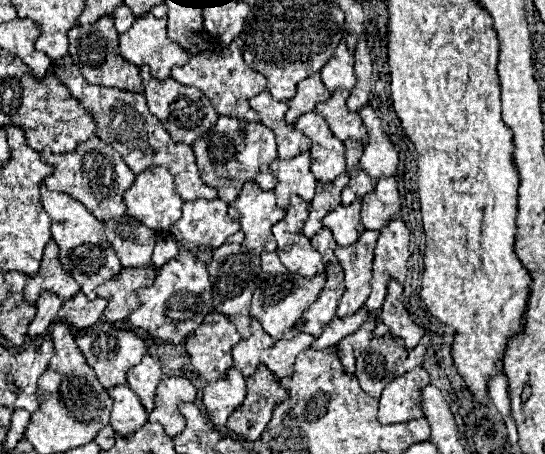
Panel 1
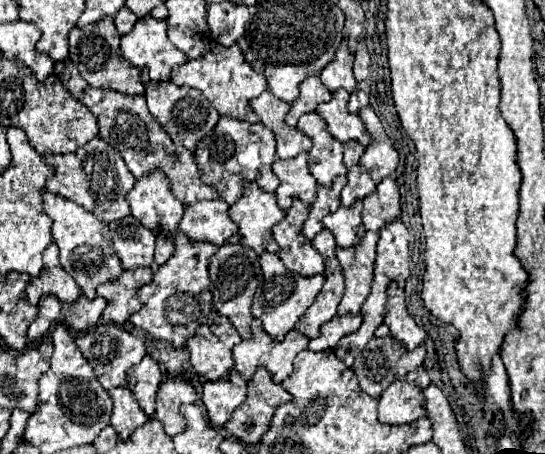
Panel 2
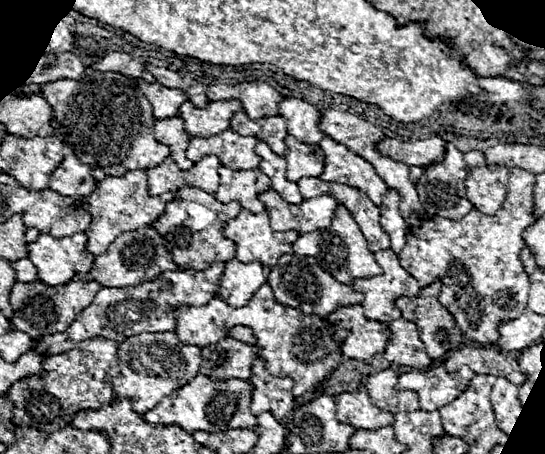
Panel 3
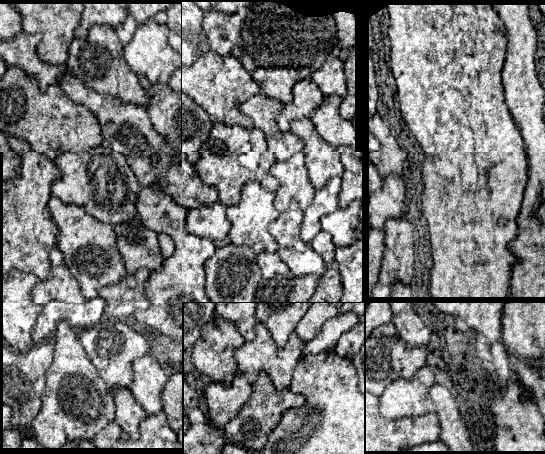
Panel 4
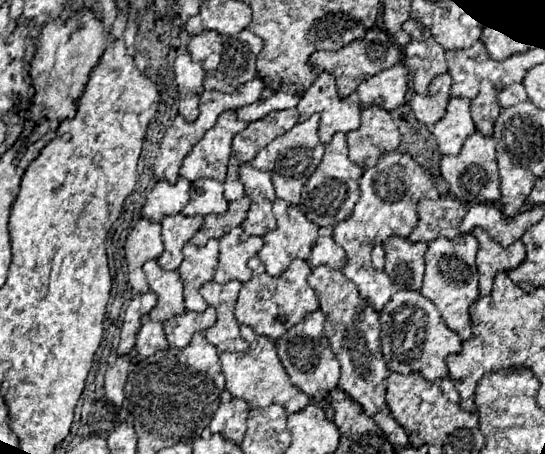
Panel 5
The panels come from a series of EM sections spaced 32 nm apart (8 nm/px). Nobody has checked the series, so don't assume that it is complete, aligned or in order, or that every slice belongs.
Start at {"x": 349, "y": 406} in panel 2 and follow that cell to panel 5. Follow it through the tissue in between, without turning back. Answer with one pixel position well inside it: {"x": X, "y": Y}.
{"x": 324, "y": 10}

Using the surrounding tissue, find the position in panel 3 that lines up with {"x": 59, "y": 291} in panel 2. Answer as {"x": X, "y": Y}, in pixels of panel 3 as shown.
{"x": 237, "y": 447}

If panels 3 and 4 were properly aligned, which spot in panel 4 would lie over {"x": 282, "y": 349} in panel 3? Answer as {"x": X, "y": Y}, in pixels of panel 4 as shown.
{"x": 169, "y": 289}

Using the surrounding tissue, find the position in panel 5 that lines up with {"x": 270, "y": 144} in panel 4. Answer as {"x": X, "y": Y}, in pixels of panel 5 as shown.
{"x": 233, "y": 302}

